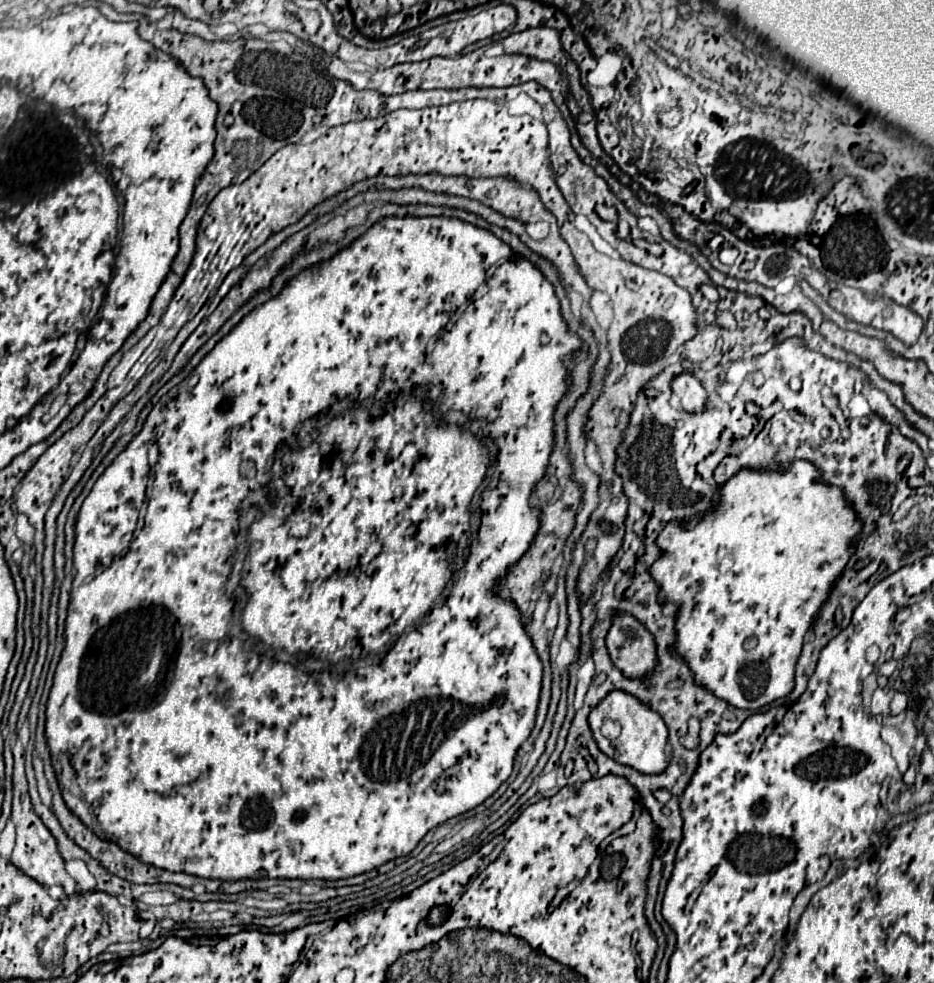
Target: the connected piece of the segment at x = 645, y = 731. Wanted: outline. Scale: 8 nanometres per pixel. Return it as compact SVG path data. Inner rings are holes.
M613 691L609 693L589 715L589 725L593 729L593 735L599 743L599 749L609 755L611 759L615 759L621 765L629 765L633 769L637 769L639 773L647 773L647 775L659 775L669 767L669 755L667 755L667 725L663 721L661 715L657 715L653 709L647 709L639 699L635 699L633 695L625 695L625 691ZM611 719L621 723L623 731L615 741L609 741L607 737L601 735L601 725Z

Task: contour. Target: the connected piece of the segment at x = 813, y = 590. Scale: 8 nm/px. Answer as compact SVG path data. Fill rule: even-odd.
M793 463L785 475L757 475L757 471L741 471L741 475L733 475L729 483L721 489L721 507L717 511L703 515L699 523L667 523L661 535L657 537L657 545L663 549L663 557L657 559L651 567L653 579L659 583L661 589L661 601L675 603L679 607L679 619L677 619L677 647L675 651L689 663L689 667L695 673L697 683L713 691L719 699L725 699L729 705L739 709L751 709L757 711L763 705L769 705L775 699L787 697L793 691L793 673L795 663L799 659L803 639L813 623L813 615L817 613L817 607L821 607L827 601L831 583L841 575L843 567L849 561L849 539L861 531L861 523L857 523L857 513L851 509L849 503L845 503L845 497L837 487L825 487L825 483L817 483L817 469L813 463Z

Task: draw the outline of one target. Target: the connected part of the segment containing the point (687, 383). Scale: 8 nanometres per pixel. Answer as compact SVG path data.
M691 373L677 375L671 387L673 387L673 393L681 399L681 405L685 411L703 413L707 409L707 403L709 403L707 391Z

